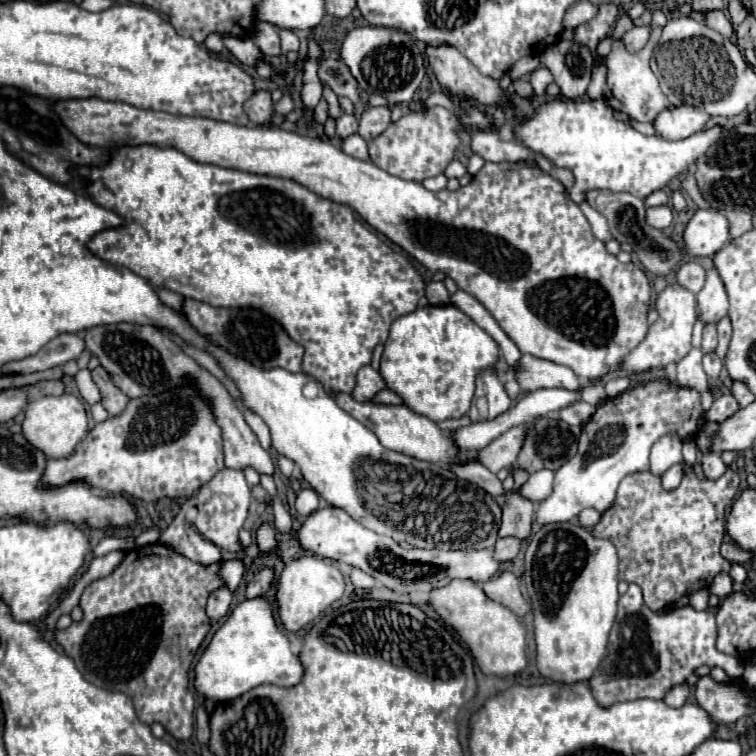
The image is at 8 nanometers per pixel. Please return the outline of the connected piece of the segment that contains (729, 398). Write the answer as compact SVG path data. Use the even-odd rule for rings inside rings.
M726 393L726 395L722 395L722 397L718 397L718 399L714 401L712 409L710 409L708 413L704 413L704 417L706 417L706 421L722 423L722 421L726 421L728 417L732 417L738 409L740 409L740 405L738 405L736 397L734 397L732 393Z

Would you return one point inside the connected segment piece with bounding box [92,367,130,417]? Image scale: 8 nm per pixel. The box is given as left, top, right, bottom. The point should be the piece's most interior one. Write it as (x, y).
(114, 401)

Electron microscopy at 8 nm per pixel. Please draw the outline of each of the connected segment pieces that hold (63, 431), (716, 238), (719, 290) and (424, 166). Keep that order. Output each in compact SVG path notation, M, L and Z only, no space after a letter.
M60 395L60 397L42 397L30 401L26 405L26 417L22 421L22 435L40 451L44 451L52 459L72 455L76 443L88 433L88 417L82 401L74 395Z
M698 209L684 227L684 251L690 257L712 257L730 241L728 219L718 211Z
M714 267L706 271L706 283L696 295L696 301L704 323L718 323L728 313L728 295Z
M432 107L426 111L404 115L370 143L370 157L374 165L400 179L422 181L426 177L440 175L454 159L454 151L460 143L458 127L460 121L456 119L456 115L452 115L444 107Z

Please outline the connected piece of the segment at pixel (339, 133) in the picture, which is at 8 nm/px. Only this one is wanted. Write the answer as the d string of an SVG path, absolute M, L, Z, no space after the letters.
M344 113L342 117L336 119L336 137L340 141L344 141L346 137L350 137L354 133L358 133L358 121L356 121L356 117Z

